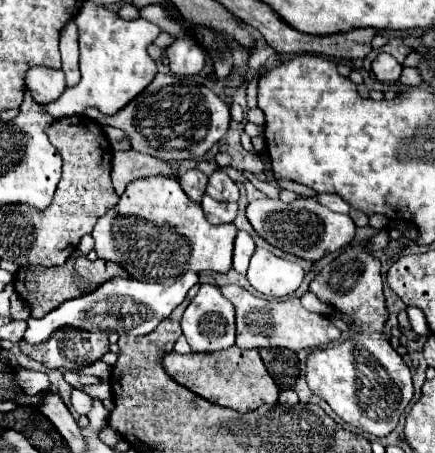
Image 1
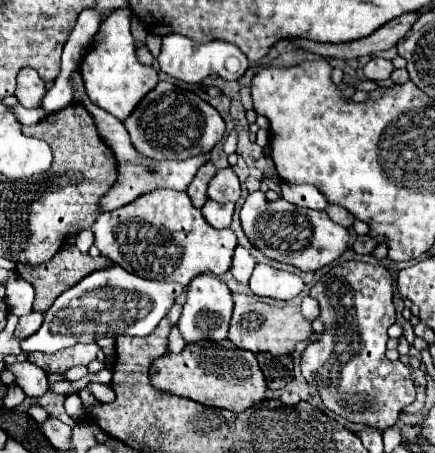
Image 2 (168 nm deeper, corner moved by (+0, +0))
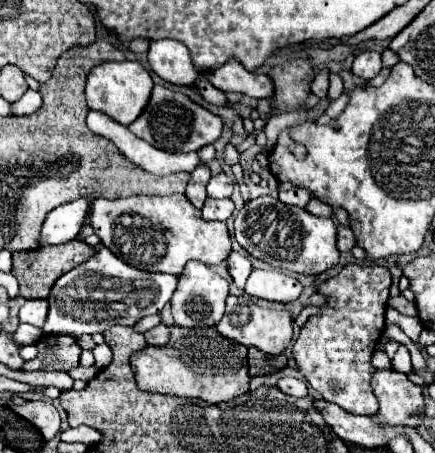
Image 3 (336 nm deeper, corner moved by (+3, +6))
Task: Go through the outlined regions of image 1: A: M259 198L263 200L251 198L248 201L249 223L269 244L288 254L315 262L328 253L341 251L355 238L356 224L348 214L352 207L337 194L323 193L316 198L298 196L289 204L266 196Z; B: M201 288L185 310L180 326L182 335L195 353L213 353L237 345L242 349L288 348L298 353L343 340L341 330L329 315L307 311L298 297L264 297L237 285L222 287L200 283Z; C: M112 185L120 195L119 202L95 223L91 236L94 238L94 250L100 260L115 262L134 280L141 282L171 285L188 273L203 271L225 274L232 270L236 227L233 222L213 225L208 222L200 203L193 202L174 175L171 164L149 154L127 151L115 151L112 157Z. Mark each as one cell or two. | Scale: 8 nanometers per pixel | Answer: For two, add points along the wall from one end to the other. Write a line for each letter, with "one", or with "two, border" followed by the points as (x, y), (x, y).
A: two, border (315, 198), (332, 211), (347, 213)
B: two, border (220, 287), (222, 295), (235, 310), (236, 344)
C: two, border (173, 175), (158, 174), (136, 177), (124, 188), (121, 194)

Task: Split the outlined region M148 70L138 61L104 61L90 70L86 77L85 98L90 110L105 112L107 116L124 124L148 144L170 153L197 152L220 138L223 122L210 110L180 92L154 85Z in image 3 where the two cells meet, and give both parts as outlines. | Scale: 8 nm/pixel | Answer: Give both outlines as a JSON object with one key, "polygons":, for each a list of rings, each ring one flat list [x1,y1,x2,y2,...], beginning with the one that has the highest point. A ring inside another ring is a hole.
{"polygons":[[[104,61,90,70,86,77,85,98,90,110,105,112,119,124,129,126,144,110,154,82,148,70,138,61]],[[156,84,153,86,148,104,139,114,138,118,130,123,127,128,141,140,148,144,170,153,197,152,199,148,213,144,220,138,223,122,219,116,210,110,199,106,196,102,180,92]]]}

